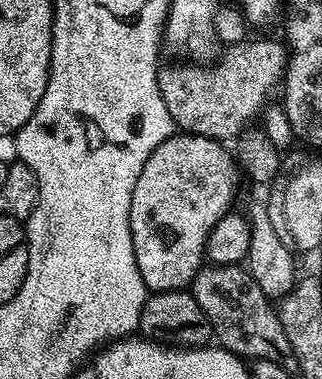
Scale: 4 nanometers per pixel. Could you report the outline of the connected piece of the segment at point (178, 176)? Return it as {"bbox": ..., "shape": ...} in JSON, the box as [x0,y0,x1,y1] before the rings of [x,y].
{"bbox":[130,131,238,293],"shape":[[[180,131],[167,137],[153,151],[150,159],[146,159],[146,167],[142,167],[142,175],[138,175],[138,183],[134,183],[130,199],[130,235],[134,243],[134,259],[149,293],[187,290],[205,264],[206,239],[214,223],[233,208],[232,196],[236,193],[238,165],[233,154],[224,153],[224,149],[219,141]]]}

